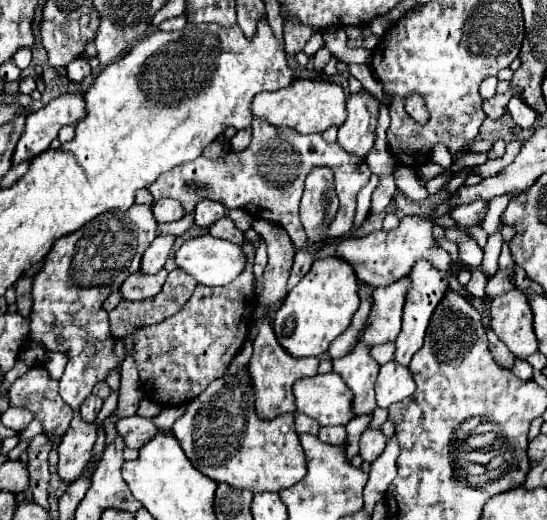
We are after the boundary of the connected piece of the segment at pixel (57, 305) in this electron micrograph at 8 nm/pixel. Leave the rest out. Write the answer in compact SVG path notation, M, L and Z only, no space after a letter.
M132 204L126 212L114 210L96 216L86 228L62 236L44 258L42 270L34 276L30 340L48 352L64 352L68 356L66 370L60 378L60 396L74 410L74 418L58 444L58 474L66 484L82 474L96 442L96 424L88 424L80 418L80 404L90 396L94 384L106 380L120 364L114 354L116 340L110 334L108 312L102 304L130 274L140 270L142 254L156 238L156 226L158 222L152 216L152 204Z

